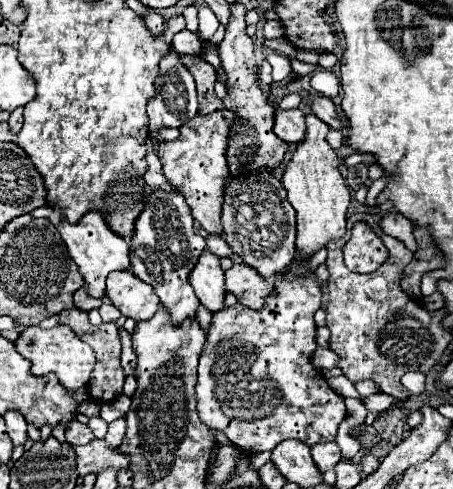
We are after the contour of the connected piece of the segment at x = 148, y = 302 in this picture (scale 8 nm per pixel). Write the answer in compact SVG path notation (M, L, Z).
M130 270L108 274L106 296L122 312L122 316L134 318L136 322L152 318L160 308L154 288L146 282L140 282L140 278L134 278Z

